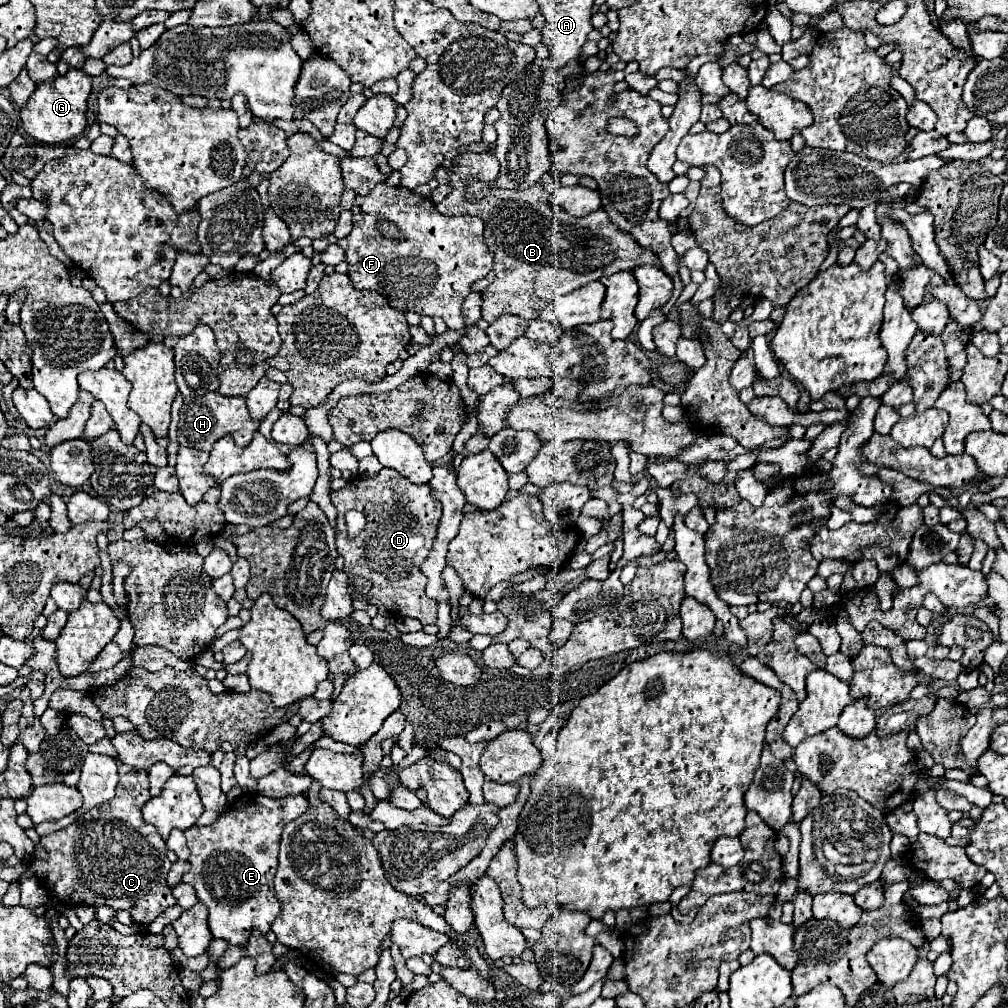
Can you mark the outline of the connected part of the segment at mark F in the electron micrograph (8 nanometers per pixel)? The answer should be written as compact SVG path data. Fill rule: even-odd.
M378 183L368 195L356 195L352 205L352 221L354 221L352 233L344 239L338 239L338 245L346 253L346 261L350 265L348 277L356 289L376 291L382 297L386 297L386 301L390 301L392 307L400 311L414 311L418 315L442 317L448 329L456 329L456 331L464 329L460 307L466 295L470 293L470 285L482 279L482 275L488 275L492 271L492 253L488 251L482 239L484 225L480 217L470 217L470 215L446 217L446 215L440 215L440 211L428 197L422 197L404 187L390 187L390 185ZM378 215L396 223L400 231L406 235L406 241L380 239L380 233L376 229Z

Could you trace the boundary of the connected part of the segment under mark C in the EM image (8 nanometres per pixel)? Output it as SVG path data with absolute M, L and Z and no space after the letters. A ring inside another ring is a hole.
M120 765L118 773L120 783L116 787L114 799L82 813L72 825L42 837L40 845L46 849L46 859L40 859L36 857L36 853L32 853L28 867L20 875L18 883L24 879L36 879L46 889L48 897L62 907L90 905L96 909L100 905L106 905L116 911L126 909L130 911L134 923L150 925L166 907L176 903L176 899L172 897L172 889L166 883L166 873L172 863L166 857L166 841L156 833L156 827L144 823L142 819L142 807L150 799L148 773L130 765Z

